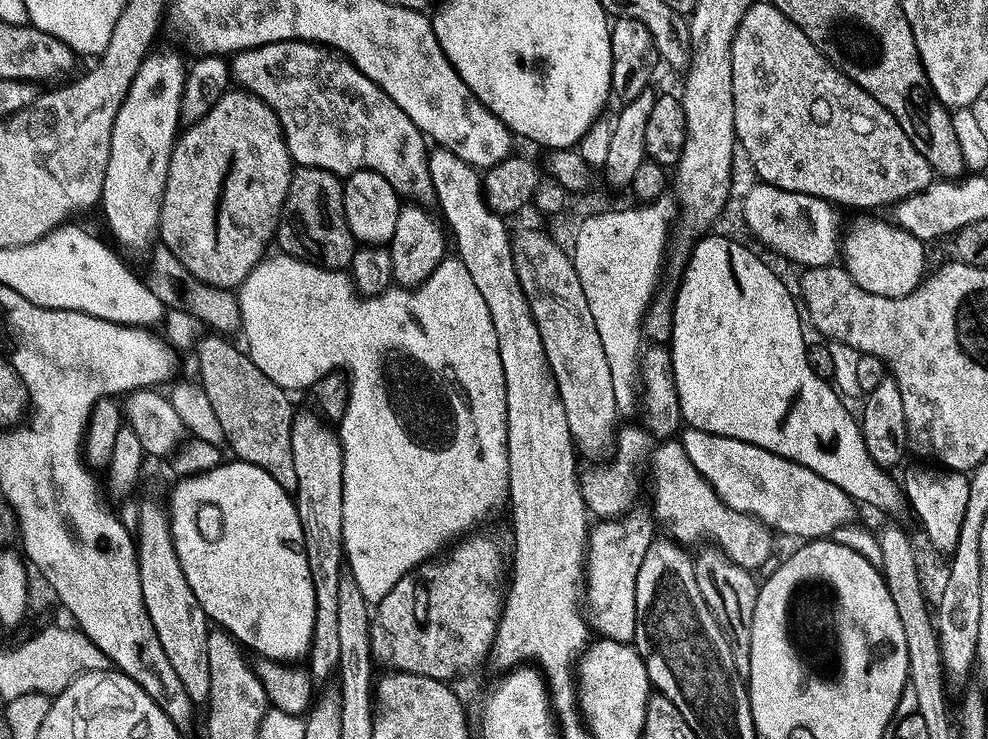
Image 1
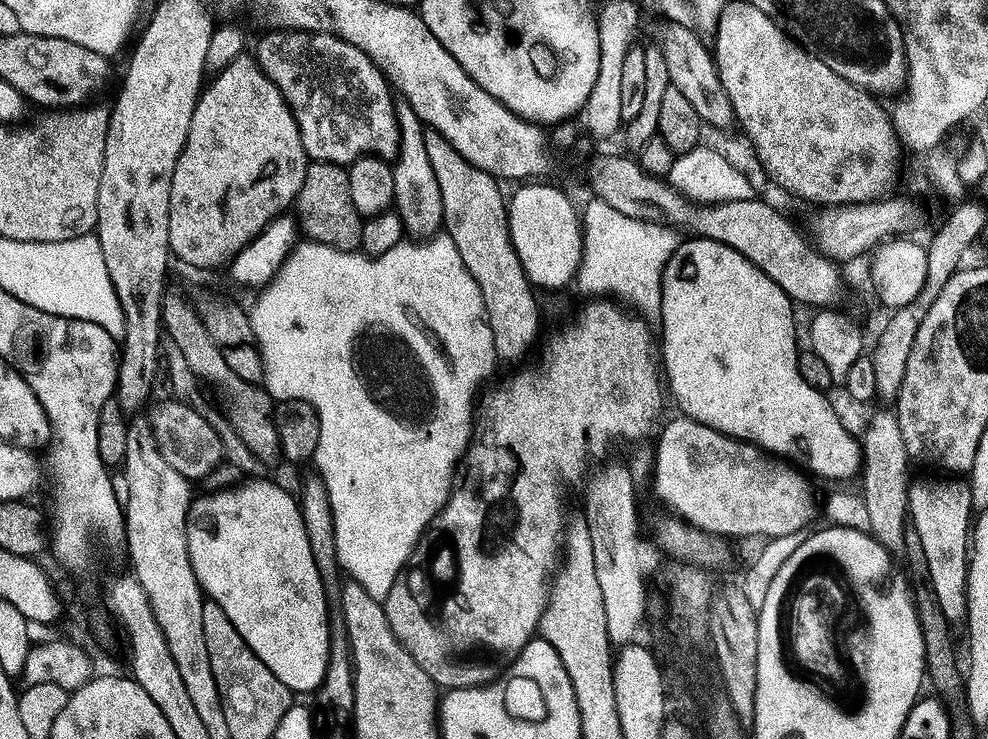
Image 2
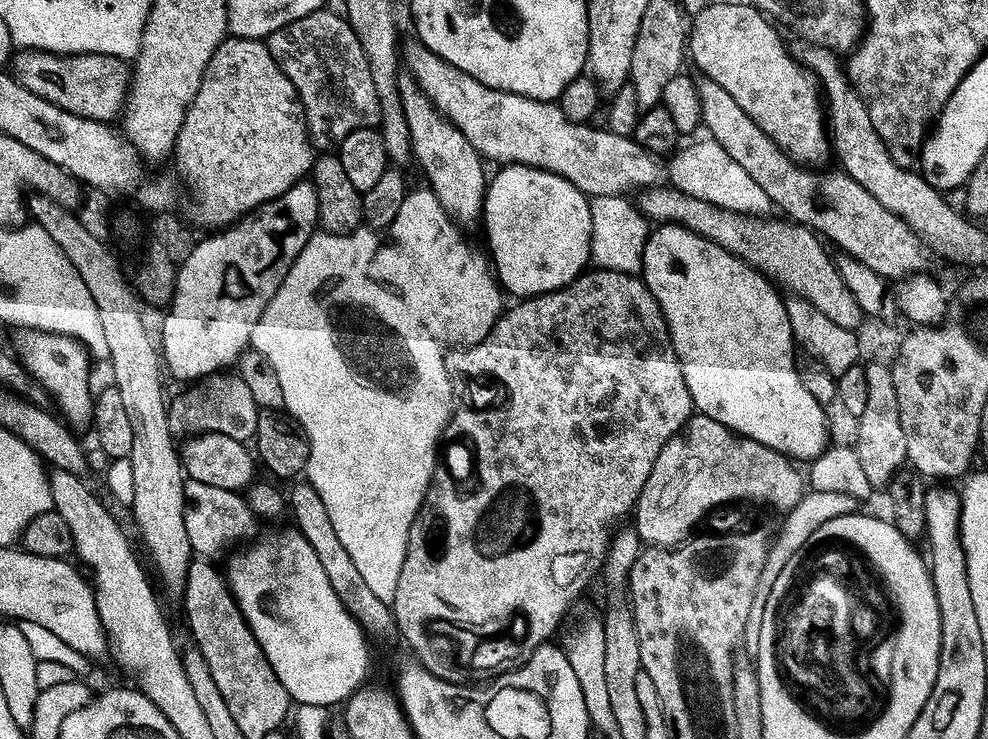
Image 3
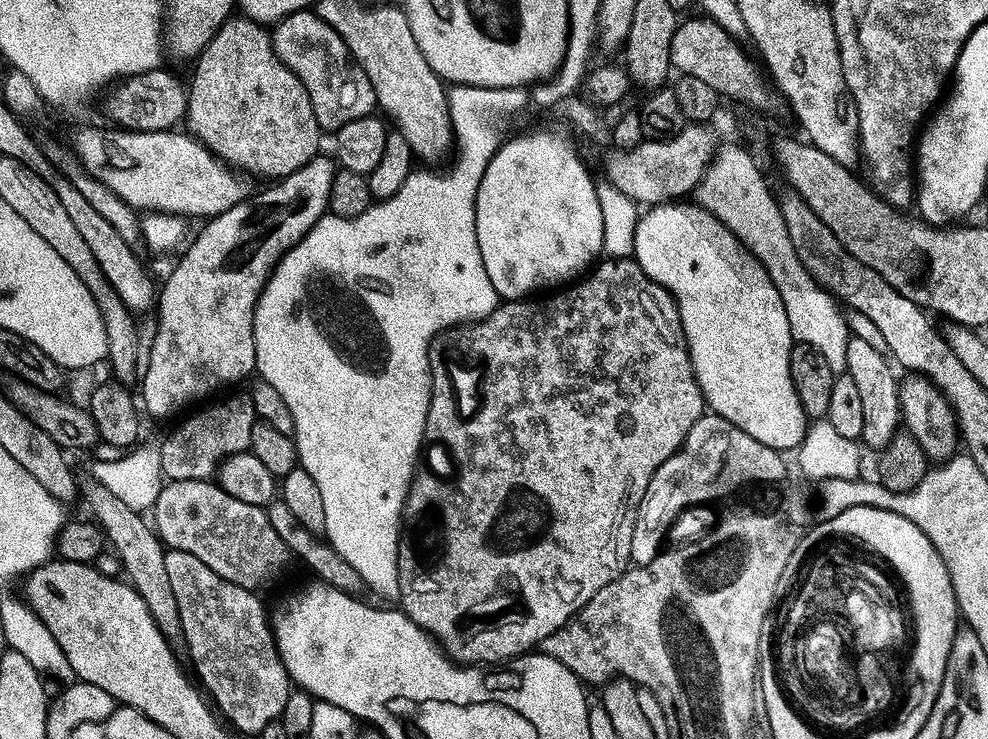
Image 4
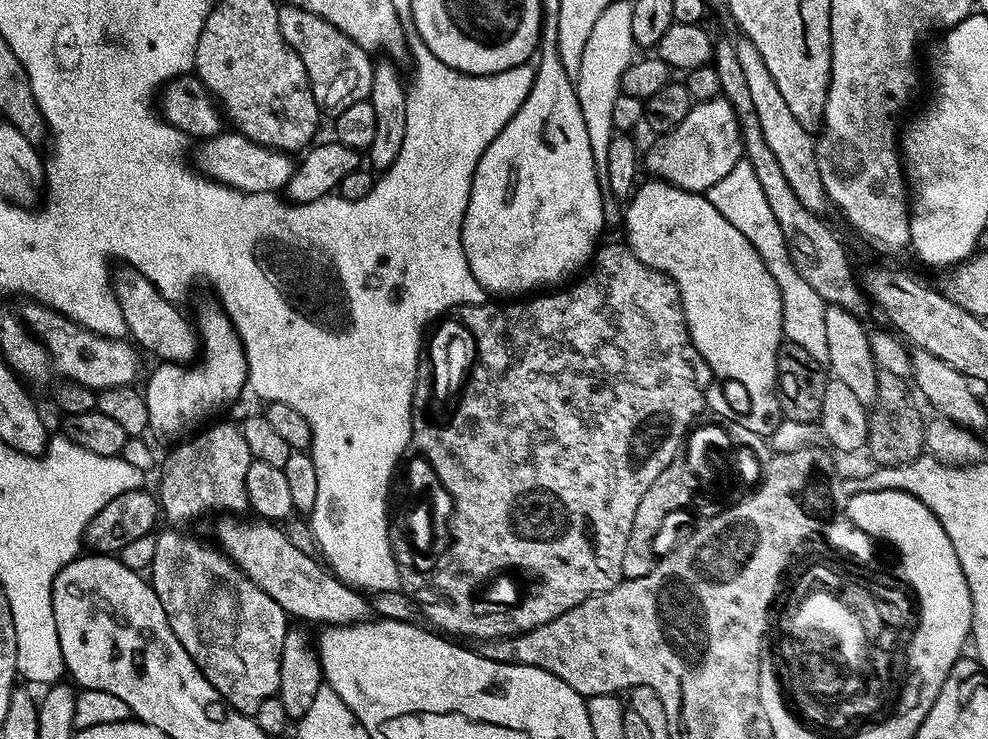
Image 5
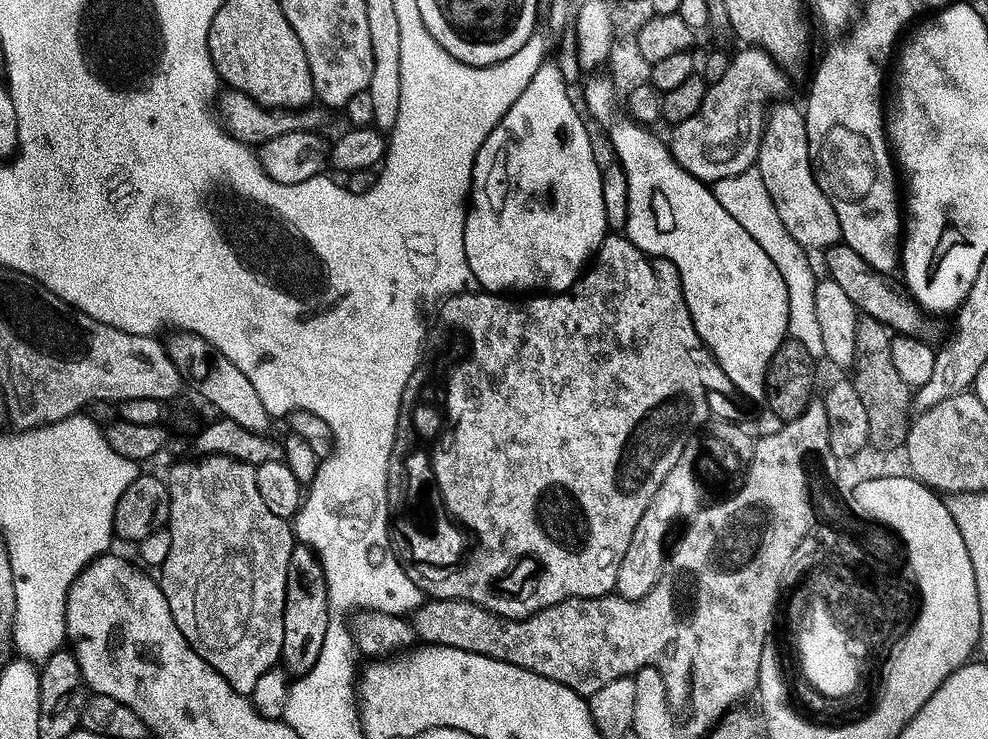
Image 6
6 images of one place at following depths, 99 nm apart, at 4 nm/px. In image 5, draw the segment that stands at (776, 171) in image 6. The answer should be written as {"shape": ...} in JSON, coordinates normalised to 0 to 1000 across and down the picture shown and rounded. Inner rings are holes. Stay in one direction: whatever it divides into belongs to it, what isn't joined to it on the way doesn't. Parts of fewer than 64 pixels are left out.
{"shape":[[[749,51],[744,55],[744,61],[747,85],[751,89],[755,104],[759,134],[763,138],[763,154],[767,154],[767,171],[771,171],[775,198],[783,203],[783,214],[787,214],[791,235],[796,238],[801,256],[807,263],[814,281],[827,290],[833,288],[832,284],[838,279],[838,269],[827,227],[826,189],[823,180],[816,177],[812,165],[804,160],[800,143],[796,143],[787,115],[783,112],[783,106],[779,106],[779,95],[775,95],[775,84],[771,84],[771,73],[763,68],[763,57]]]}

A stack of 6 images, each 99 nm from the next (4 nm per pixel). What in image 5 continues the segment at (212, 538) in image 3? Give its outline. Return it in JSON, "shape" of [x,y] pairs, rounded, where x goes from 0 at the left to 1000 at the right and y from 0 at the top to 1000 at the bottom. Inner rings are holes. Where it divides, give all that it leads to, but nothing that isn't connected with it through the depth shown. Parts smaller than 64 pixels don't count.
{"shape":[[[227,698],[219,712],[220,737],[245,773],[254,782],[258,792],[267,802],[273,804],[277,815],[285,820],[293,835],[306,836],[316,842],[335,847],[337,844],[365,843],[376,832],[376,816],[373,811],[355,792],[349,790],[340,777],[334,773],[321,755],[309,750],[294,733],[290,721],[276,705],[254,701],[255,704],[243,704],[239,698]]]}

